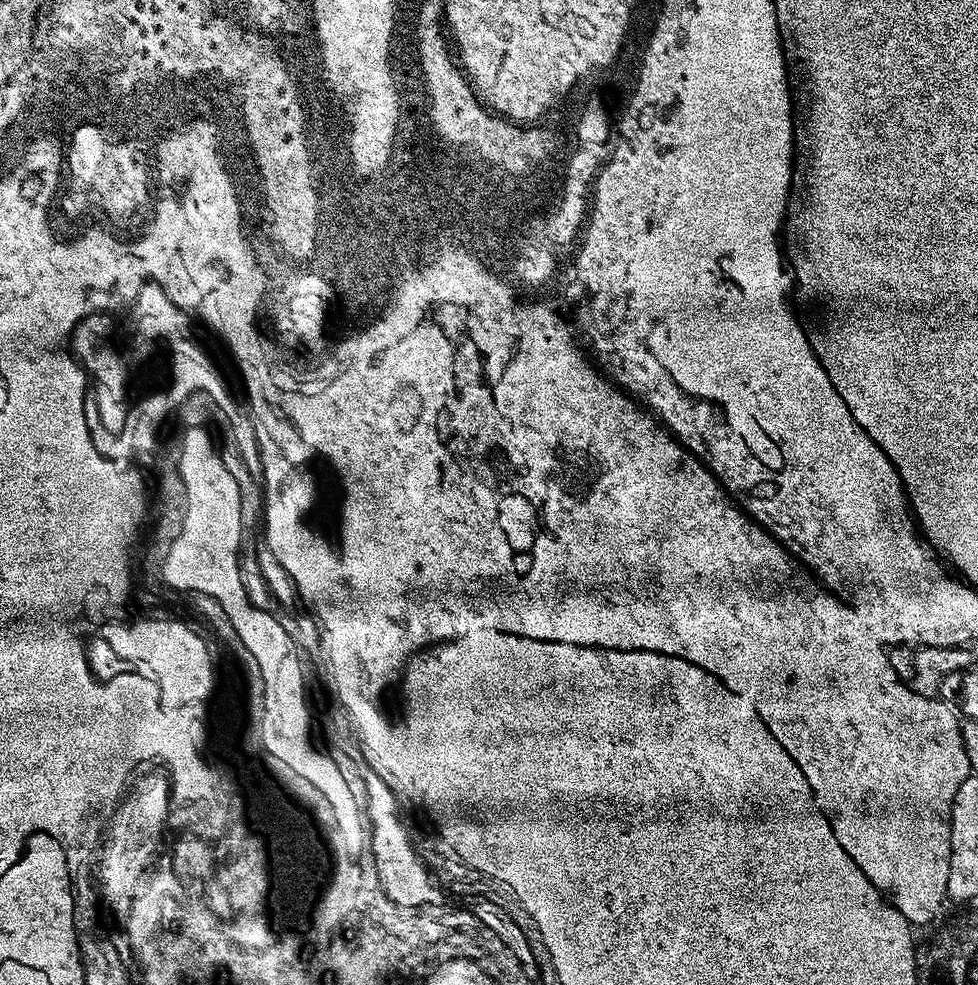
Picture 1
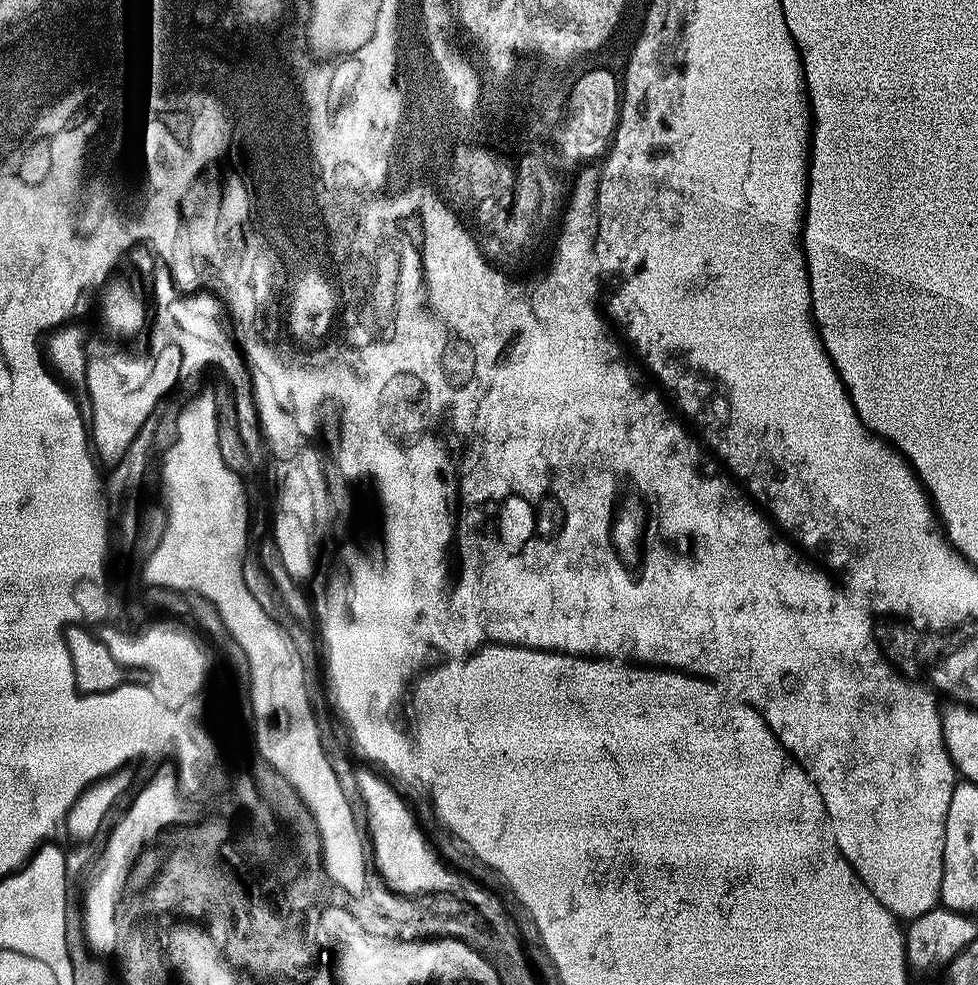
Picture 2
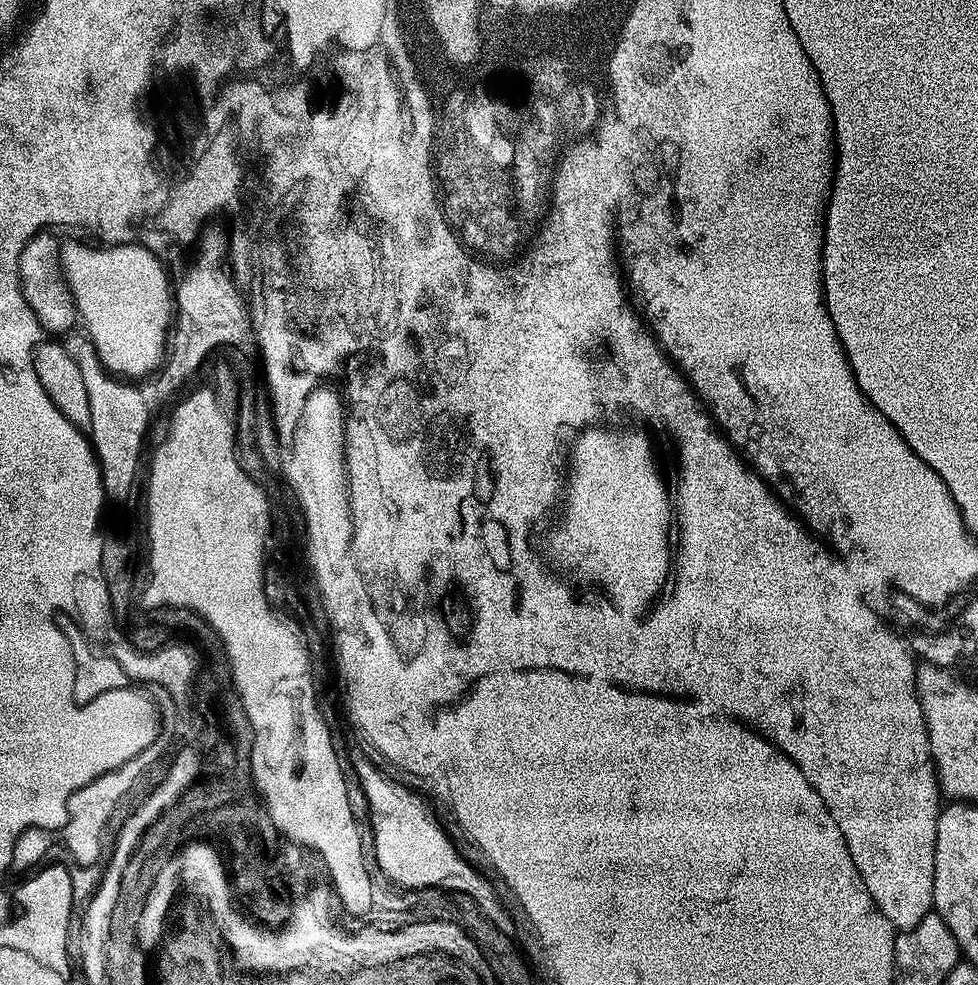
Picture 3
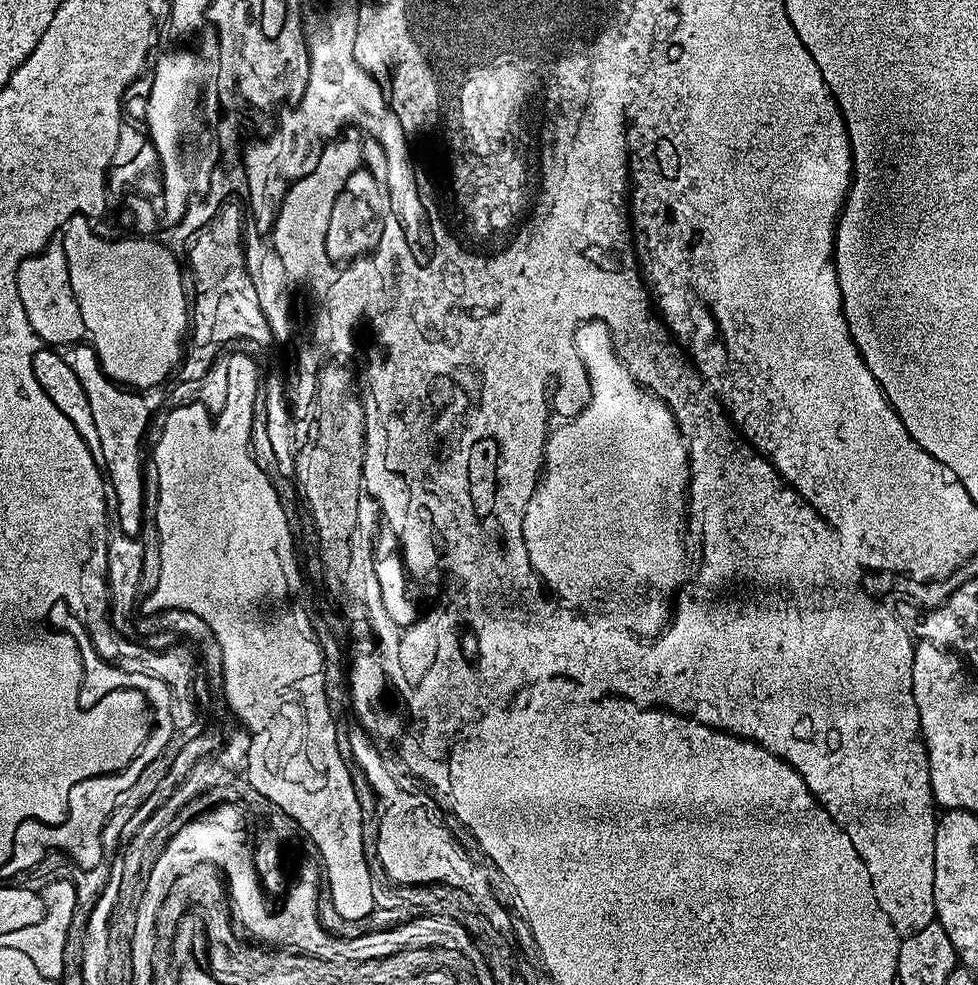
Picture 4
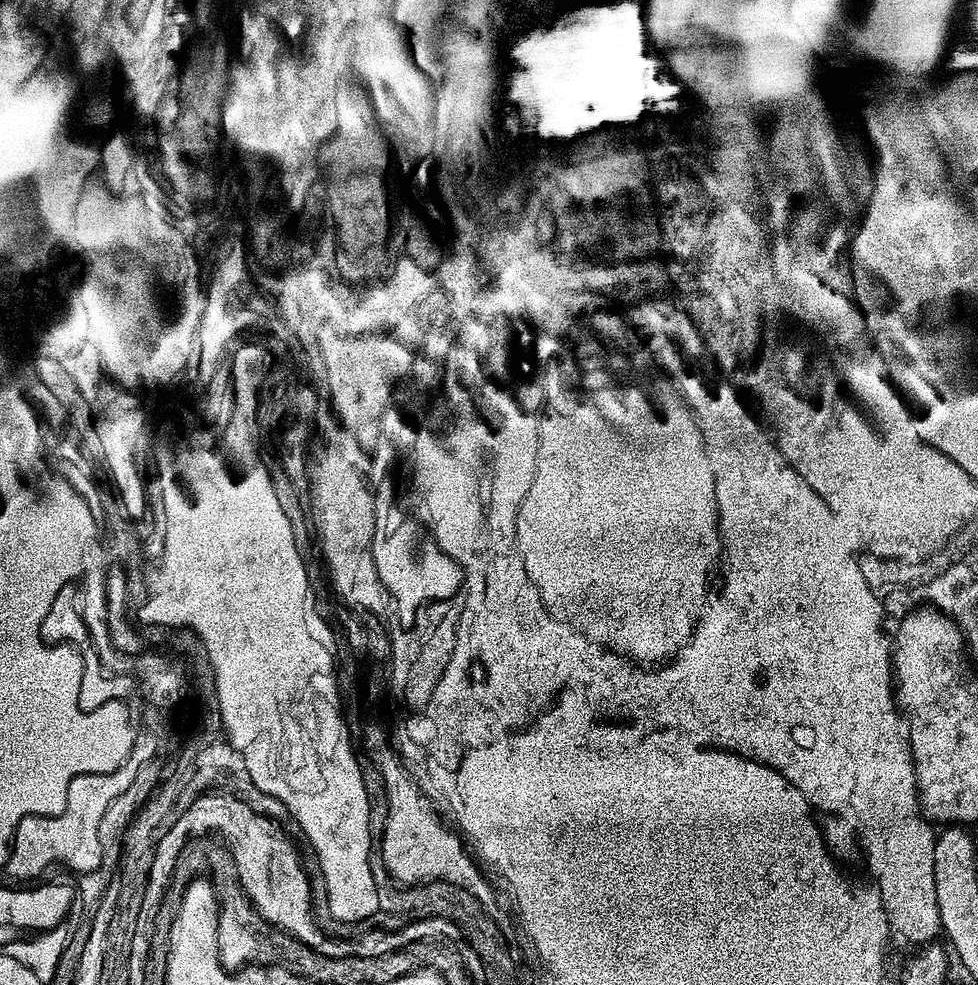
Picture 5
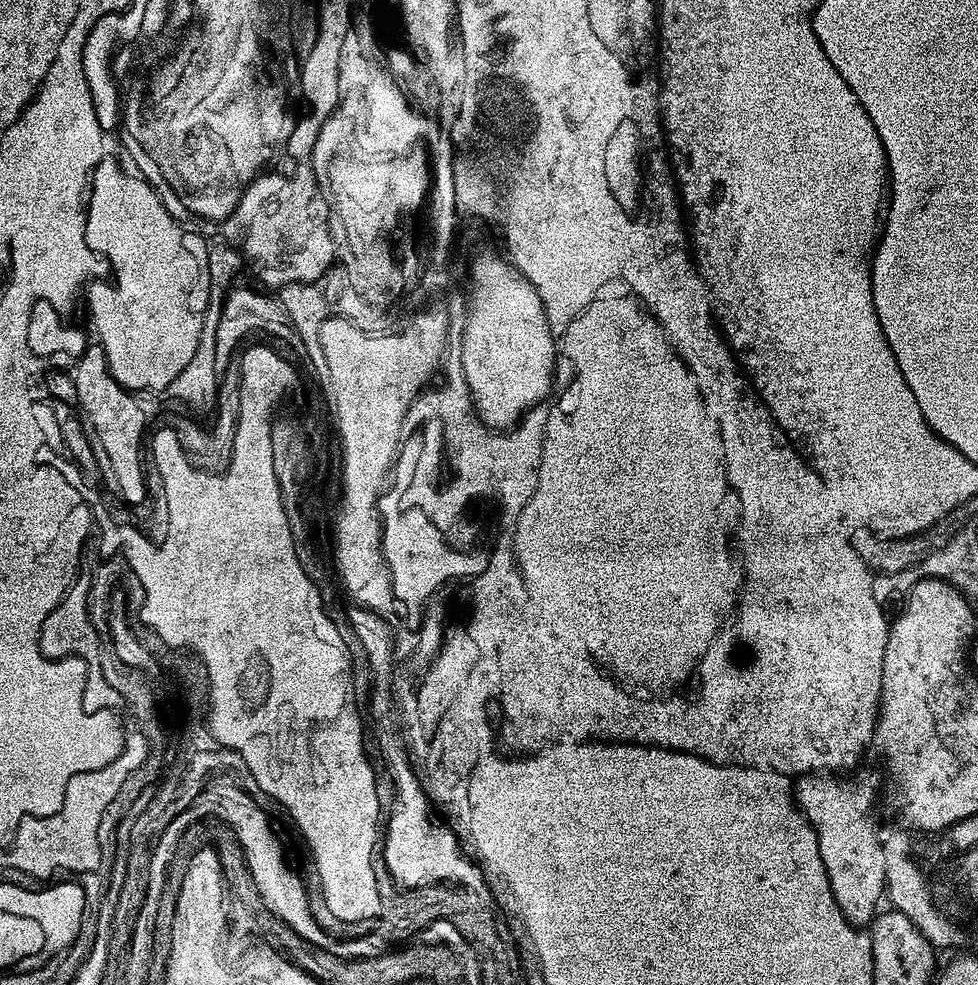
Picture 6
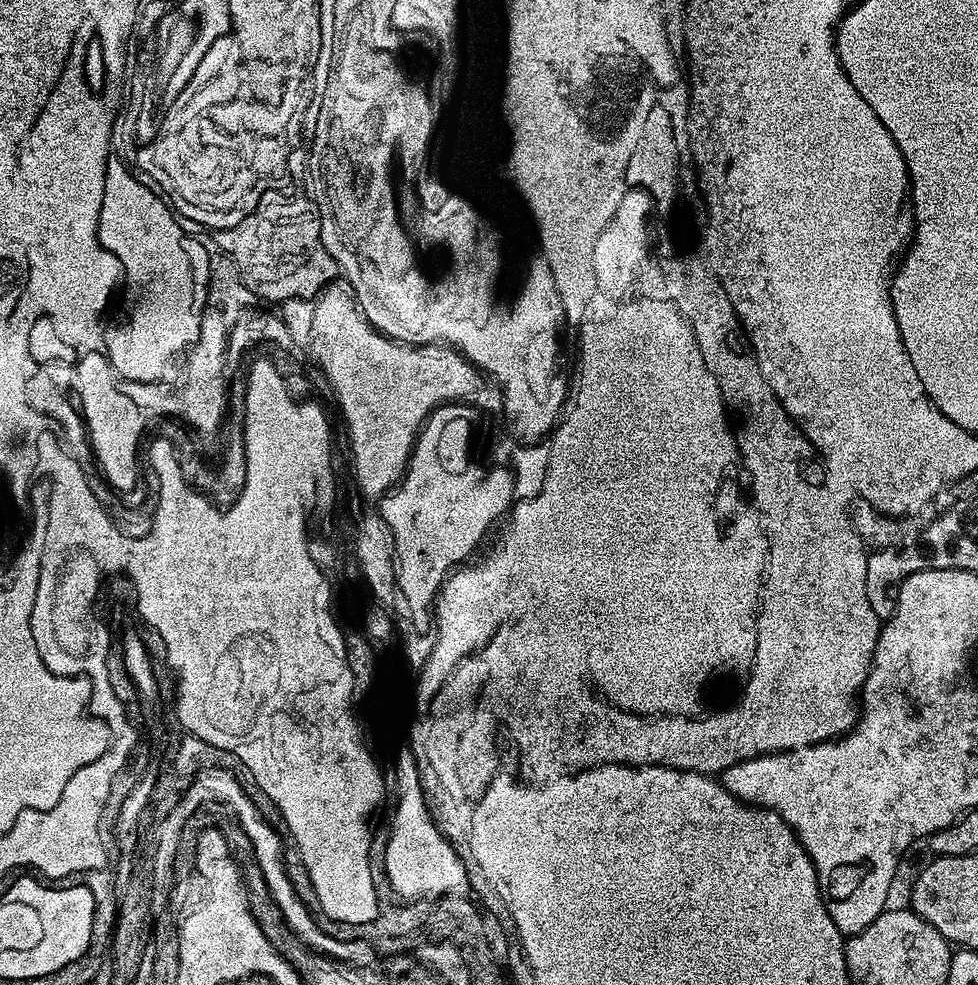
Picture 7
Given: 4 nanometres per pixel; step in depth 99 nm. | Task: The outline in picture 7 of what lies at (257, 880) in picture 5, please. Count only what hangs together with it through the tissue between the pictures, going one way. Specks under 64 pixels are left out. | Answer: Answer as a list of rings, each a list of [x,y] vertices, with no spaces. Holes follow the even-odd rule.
[[[232,773],[226,776],[216,776],[216,780],[208,780],[208,784],[212,784],[212,789],[208,794],[213,801],[224,801],[233,808],[234,814],[241,820],[241,825],[246,830],[246,834],[250,834],[250,842],[253,844],[253,852],[258,858],[258,866],[262,866],[262,874],[270,886],[270,894],[274,894],[274,902],[278,902],[278,906],[282,910],[282,914],[286,918],[286,922],[296,933],[303,938],[306,943],[315,948],[317,952],[323,952],[324,955],[332,957],[346,964],[351,964],[353,968],[370,968],[375,969],[377,964],[372,957],[377,955],[377,951],[372,947],[367,939],[362,940],[339,940],[338,938],[330,938],[322,929],[316,932],[319,926],[312,918],[312,913],[306,910],[306,906],[302,906],[302,902],[294,894],[294,890],[290,886],[290,878],[286,878],[286,870],[284,869],[284,845],[280,843],[279,836],[276,835],[274,829],[261,818],[256,805],[253,804],[248,808],[252,801],[244,804],[244,790],[240,783],[235,780]]]

